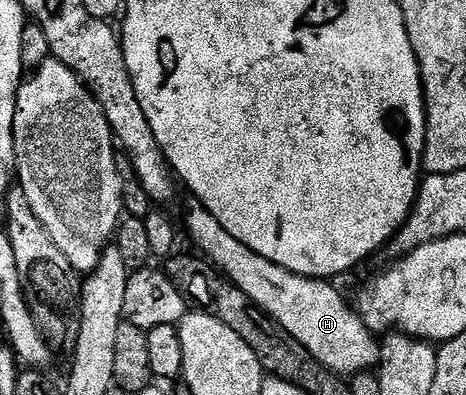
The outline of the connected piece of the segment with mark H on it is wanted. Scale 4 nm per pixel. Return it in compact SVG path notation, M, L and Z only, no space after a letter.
M191 201L187 207L187 231L200 247L198 250L237 289L241 289L241 293L245 293L258 310L279 324L285 334L305 345L305 349L309 349L325 369L340 377L350 377L371 373L378 368L380 340L363 324L356 308L343 300L334 282L310 279L289 269L281 269L281 265L273 265L273 261L265 261L261 253L253 253L249 245L241 245L237 237L225 233L225 225L221 225L221 221L217 221L217 217L197 201Z

